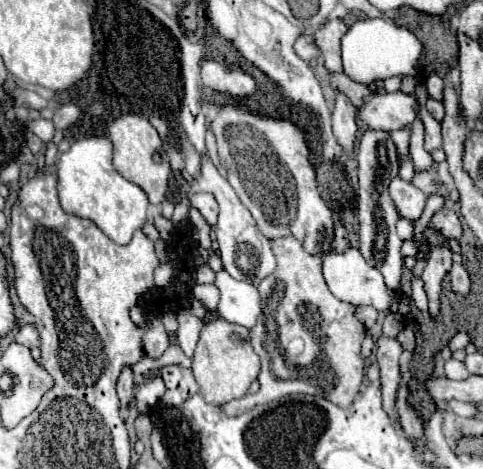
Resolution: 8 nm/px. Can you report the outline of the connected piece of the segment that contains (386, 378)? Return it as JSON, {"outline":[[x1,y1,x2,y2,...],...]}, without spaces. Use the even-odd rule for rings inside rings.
{"outline":[[380,336,376,340,376,358,378,358,378,366,380,366,384,408,394,422,398,422,394,402,396,402,396,390,398,390,398,382,400,382,400,356,402,356,402,346,398,340,386,338,386,336]]}

